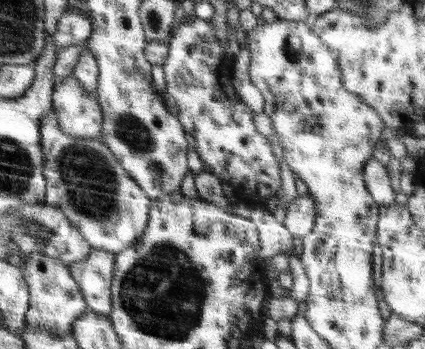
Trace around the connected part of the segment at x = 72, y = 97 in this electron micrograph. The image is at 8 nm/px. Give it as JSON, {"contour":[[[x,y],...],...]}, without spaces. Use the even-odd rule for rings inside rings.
{"contour":[[[67,75],[54,86],[52,101],[53,111],[64,133],[85,140],[101,136],[102,108],[96,95],[88,93],[75,75]]]}

